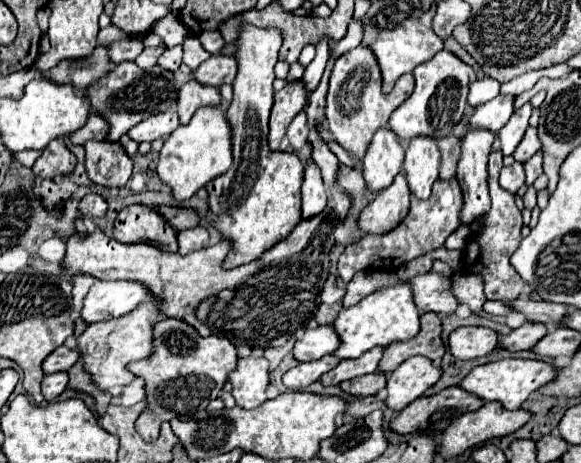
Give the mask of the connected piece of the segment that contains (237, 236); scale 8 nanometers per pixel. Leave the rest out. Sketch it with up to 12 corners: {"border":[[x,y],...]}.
{"border":[[242,26],[234,162],[208,184],[228,268],[302,218],[304,164],[270,150],[278,28]]}

